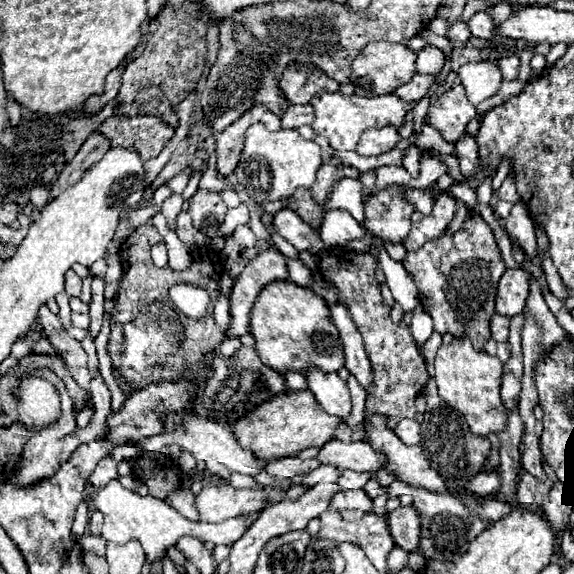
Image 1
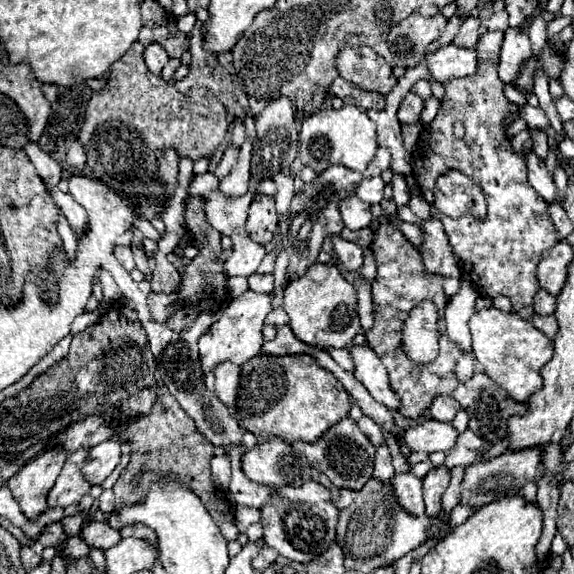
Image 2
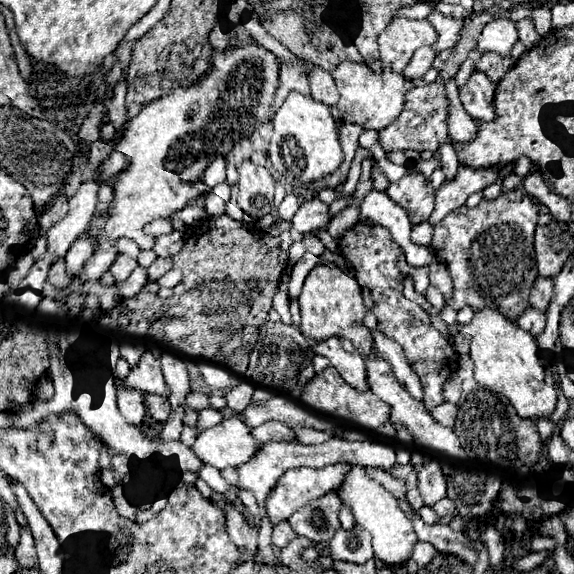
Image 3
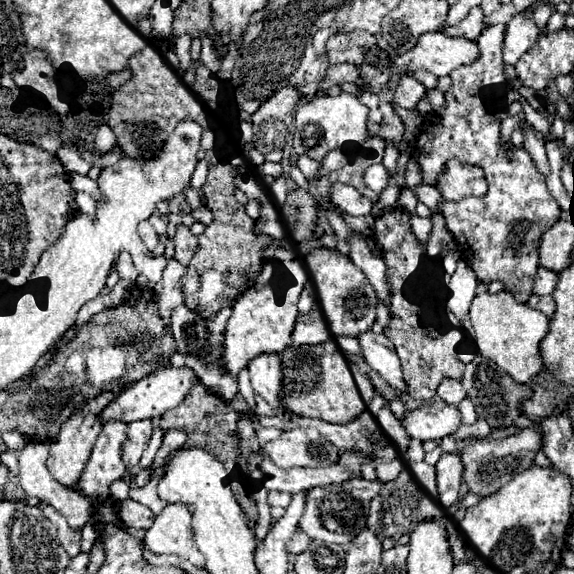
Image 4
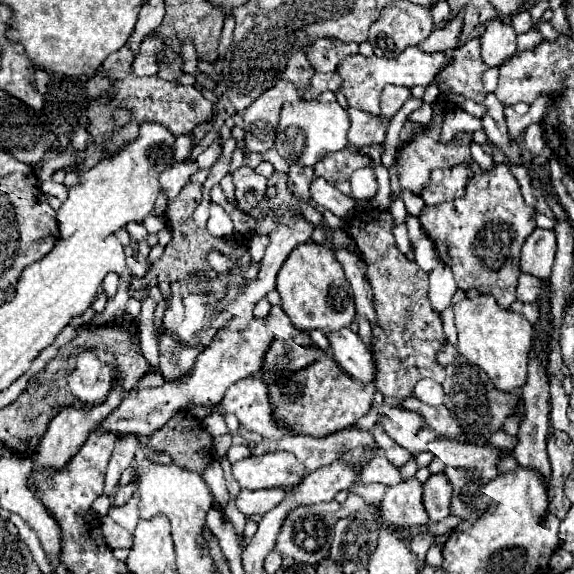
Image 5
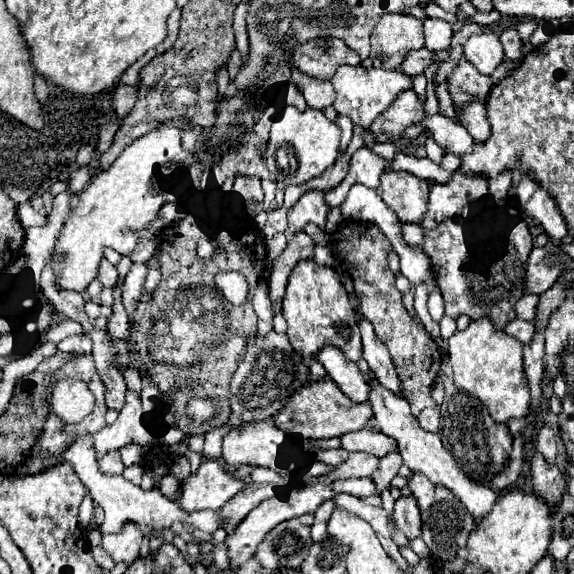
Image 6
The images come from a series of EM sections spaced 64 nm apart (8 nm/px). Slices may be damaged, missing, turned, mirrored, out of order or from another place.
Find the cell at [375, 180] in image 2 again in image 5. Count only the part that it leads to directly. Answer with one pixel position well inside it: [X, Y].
[364, 183]

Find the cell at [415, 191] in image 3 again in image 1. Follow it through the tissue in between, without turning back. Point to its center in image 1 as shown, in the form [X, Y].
[389, 216]

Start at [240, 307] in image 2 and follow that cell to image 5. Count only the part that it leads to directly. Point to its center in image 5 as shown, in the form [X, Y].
[236, 353]

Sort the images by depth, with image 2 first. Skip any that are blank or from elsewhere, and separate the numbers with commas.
2, 4, 5, 1, 6, 3

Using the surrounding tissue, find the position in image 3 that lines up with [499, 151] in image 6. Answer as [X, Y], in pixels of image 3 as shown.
[510, 135]

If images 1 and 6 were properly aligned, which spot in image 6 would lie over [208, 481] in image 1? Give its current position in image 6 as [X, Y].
[207, 468]

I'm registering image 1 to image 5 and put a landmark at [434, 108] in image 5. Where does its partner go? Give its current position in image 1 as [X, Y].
[414, 152]

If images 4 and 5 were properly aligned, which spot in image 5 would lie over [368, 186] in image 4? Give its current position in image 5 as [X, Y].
[351, 188]

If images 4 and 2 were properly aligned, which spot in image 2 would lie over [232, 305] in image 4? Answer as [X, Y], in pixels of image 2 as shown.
[202, 327]

